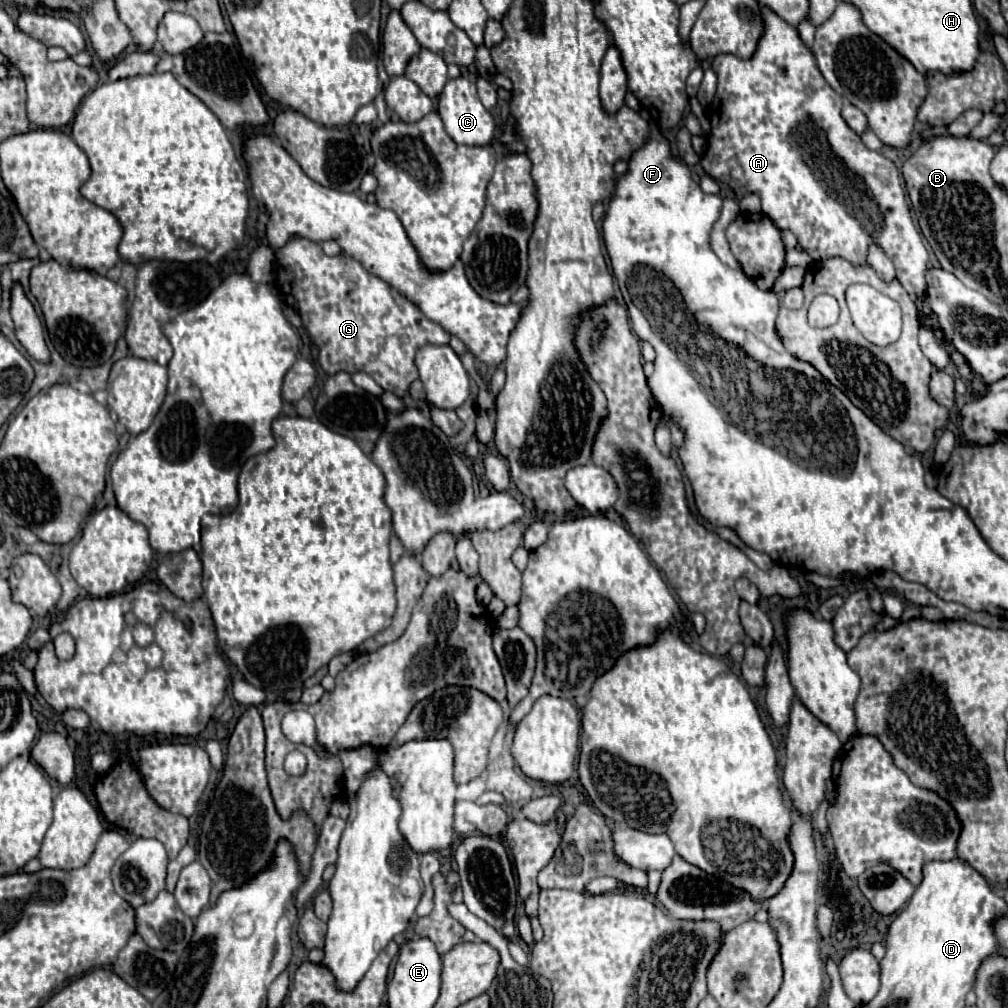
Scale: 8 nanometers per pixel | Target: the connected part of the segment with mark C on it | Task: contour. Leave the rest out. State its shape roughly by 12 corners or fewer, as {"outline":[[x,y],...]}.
{"outline":[[450,79],[438,101],[446,133],[488,147],[496,123],[476,85]]}

